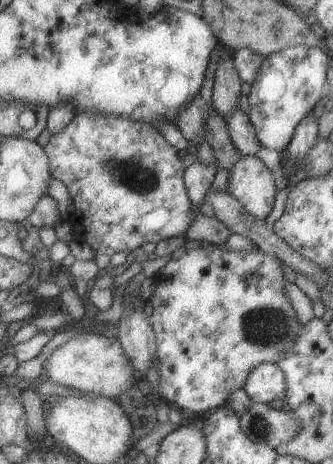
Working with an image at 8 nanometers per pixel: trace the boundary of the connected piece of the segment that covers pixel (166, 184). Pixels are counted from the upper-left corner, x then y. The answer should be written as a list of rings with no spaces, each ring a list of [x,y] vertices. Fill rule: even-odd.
[[[89,112],[76,113],[73,119],[65,126],[65,129],[59,131],[57,135],[50,134],[48,141],[42,149],[49,161],[49,173],[51,173],[53,178],[63,183],[71,198],[72,207],[67,221],[70,222],[72,226],[75,239],[78,242],[89,245],[97,255],[106,255],[110,258],[111,255],[120,251],[125,254],[129,253],[129,251],[137,249],[137,247],[140,247],[143,243],[151,242],[155,244],[160,239],[172,239],[172,237],[183,238],[187,227],[189,227],[191,221],[195,219],[195,215],[197,215],[198,211],[193,209],[193,205],[191,205],[191,201],[189,201],[187,191],[183,185],[183,165],[181,165],[181,161],[177,158],[175,148],[173,148],[154,127],[145,125],[145,123],[131,121],[131,119],[127,119],[127,117],[117,117],[117,115],[99,115],[99,113],[93,115],[93,113]]]

